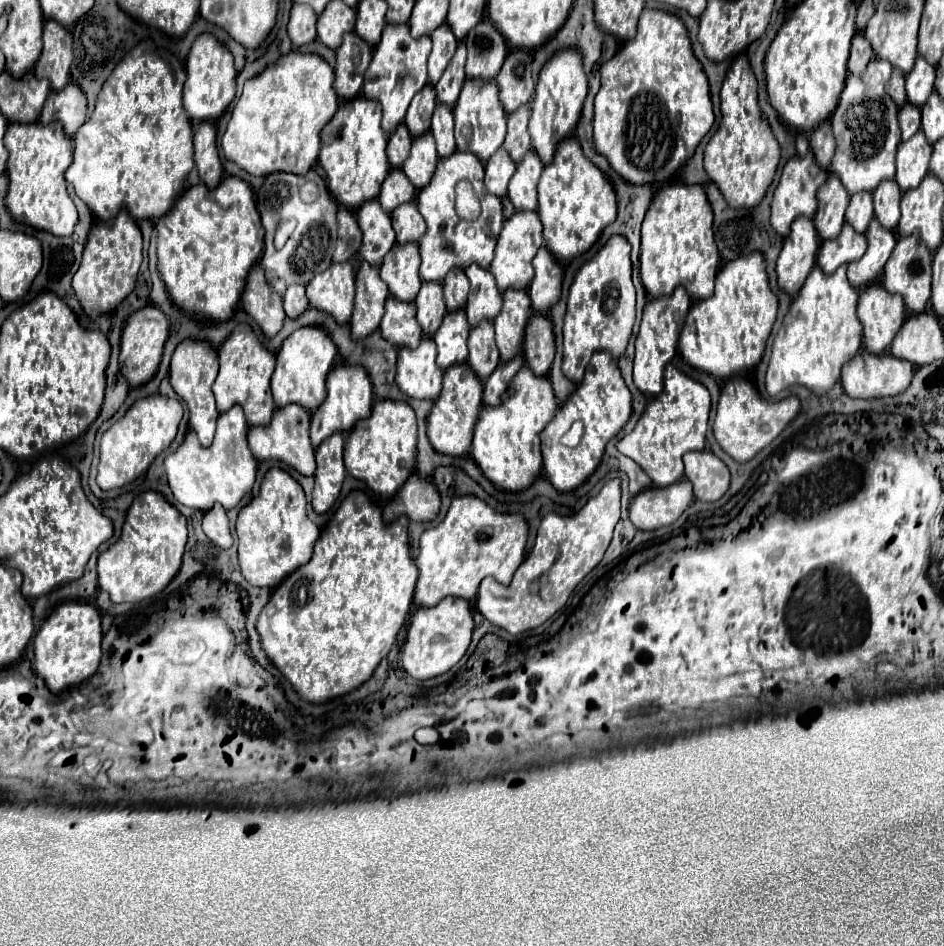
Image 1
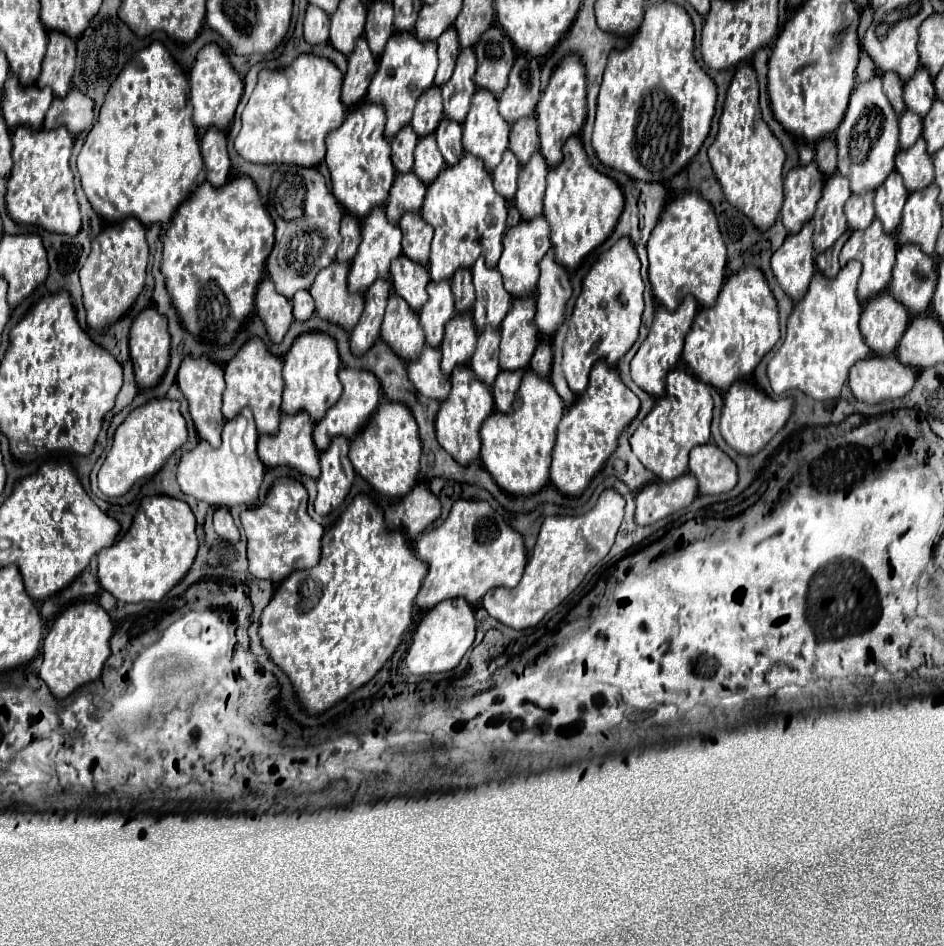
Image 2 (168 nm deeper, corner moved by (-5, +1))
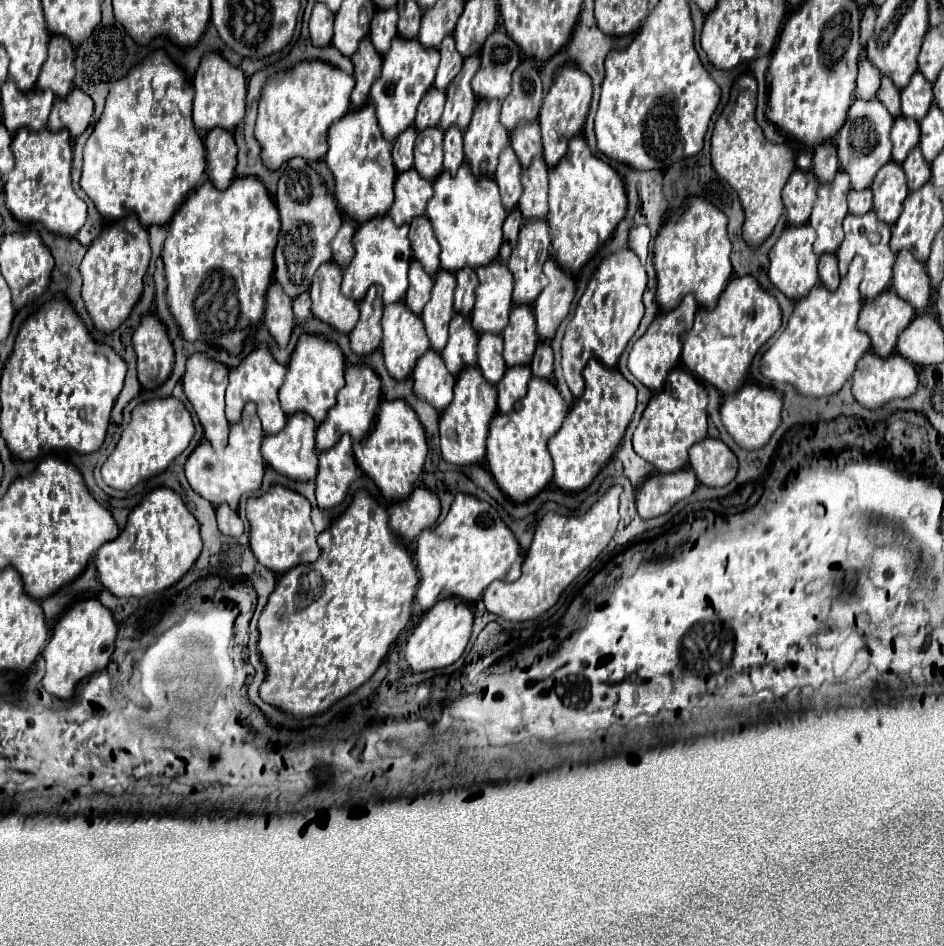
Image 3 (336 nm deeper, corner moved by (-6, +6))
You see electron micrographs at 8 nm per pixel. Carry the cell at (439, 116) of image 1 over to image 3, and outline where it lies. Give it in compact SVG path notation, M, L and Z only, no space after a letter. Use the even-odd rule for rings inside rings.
M452 125L444 131L444 169L456 173L456 169L464 163L462 151L462 131Z

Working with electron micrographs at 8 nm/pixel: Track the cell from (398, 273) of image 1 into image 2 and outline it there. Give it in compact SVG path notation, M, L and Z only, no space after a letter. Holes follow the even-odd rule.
M405 254L393 260L391 264L391 276L393 276L393 290L405 302L411 306L411 310L419 312L421 306L427 302L427 284L429 284L429 274L427 268L419 262L409 260Z

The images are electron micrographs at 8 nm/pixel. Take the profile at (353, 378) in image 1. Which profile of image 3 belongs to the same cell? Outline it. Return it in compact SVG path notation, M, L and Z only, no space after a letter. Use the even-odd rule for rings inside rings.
M348 365L344 371L344 377L346 377L346 385L344 385L344 389L340 389L336 405L328 411L326 419L320 423L320 427L316 431L316 449L318 451L330 449L344 433L348 433L352 439L360 441L372 429L372 421L376 417L376 409L378 409L380 395L382 395L380 377L374 373L374 369L370 369L366 365Z

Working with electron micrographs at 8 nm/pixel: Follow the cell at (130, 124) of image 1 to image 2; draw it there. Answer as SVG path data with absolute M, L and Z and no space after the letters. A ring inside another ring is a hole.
M153 42L123 68L123 74L111 84L101 106L99 118L79 152L77 168L81 186L93 210L107 222L121 222L127 216L139 218L145 226L169 222L177 206L189 196L189 190L203 168L199 152L197 128L191 122L191 106L187 102L189 82L161 42Z

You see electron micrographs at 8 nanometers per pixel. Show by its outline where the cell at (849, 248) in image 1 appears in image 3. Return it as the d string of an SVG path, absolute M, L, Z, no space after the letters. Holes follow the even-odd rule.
M824 253L820 255L820 263L818 263L818 273L820 273L820 283L834 291L840 283L840 275L838 275L838 259L834 253Z

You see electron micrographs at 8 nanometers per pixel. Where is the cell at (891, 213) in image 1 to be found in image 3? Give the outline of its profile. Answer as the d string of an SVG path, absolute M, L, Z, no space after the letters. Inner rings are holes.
M890 161L886 163L874 177L872 183L872 193L874 193L874 211L880 217L880 221L894 225L896 219L900 217L902 203L908 195L908 185L906 185L906 175L902 165Z

